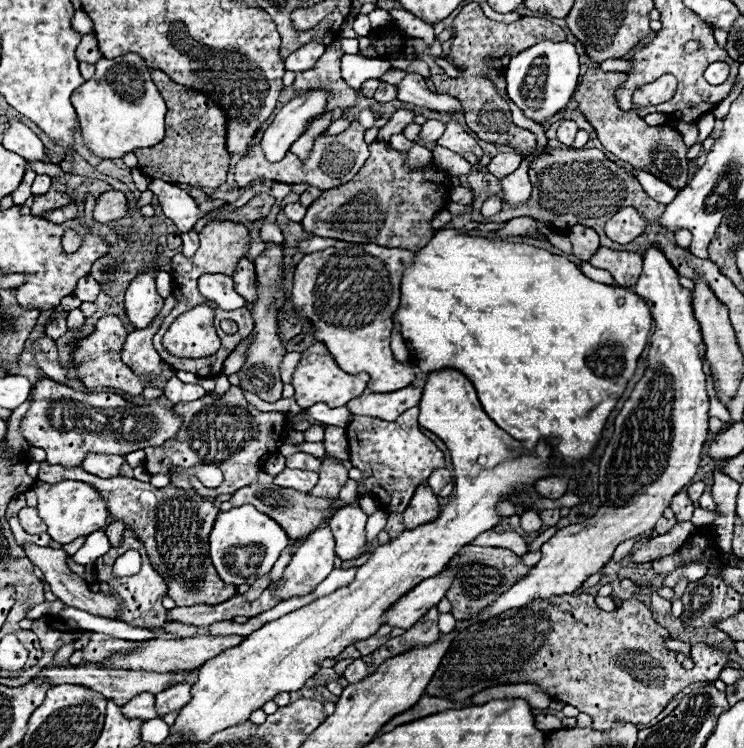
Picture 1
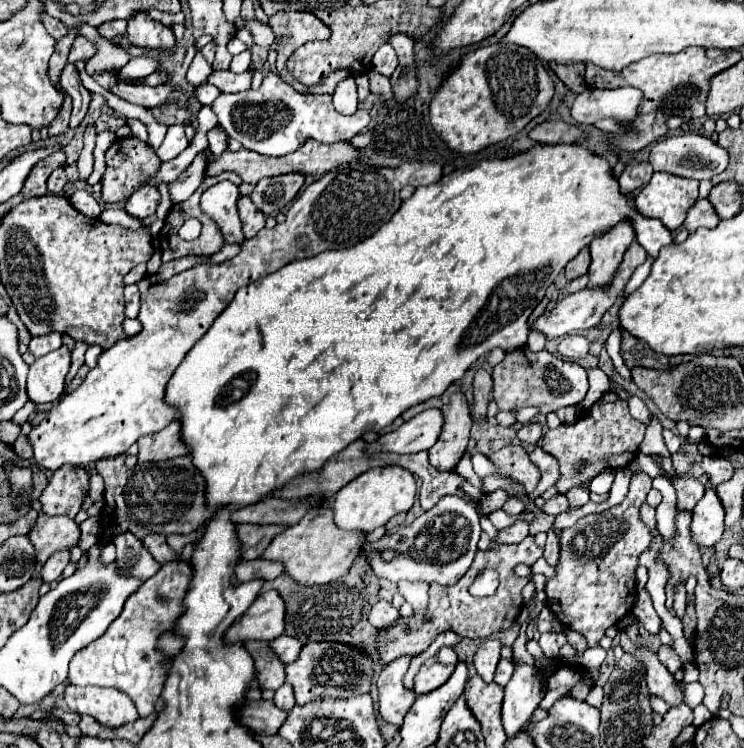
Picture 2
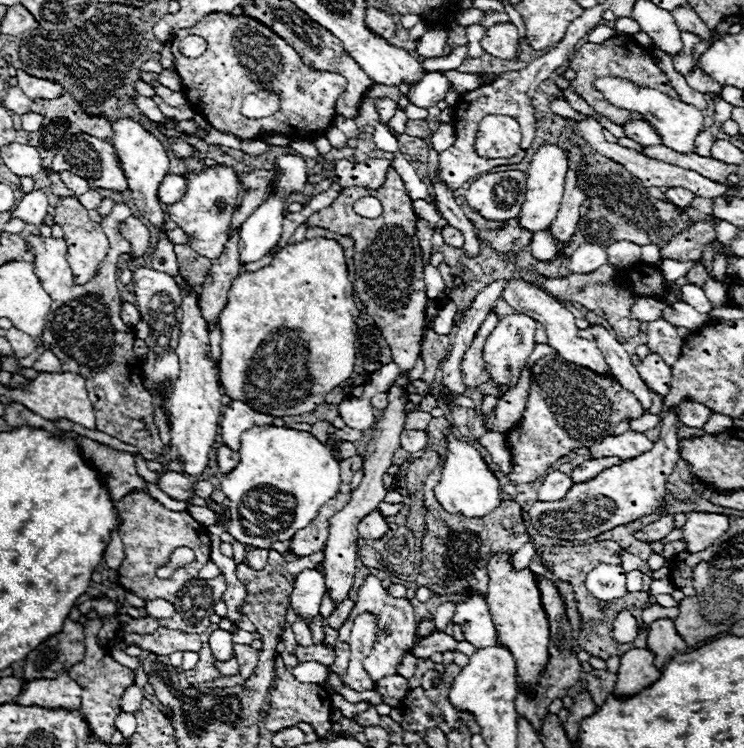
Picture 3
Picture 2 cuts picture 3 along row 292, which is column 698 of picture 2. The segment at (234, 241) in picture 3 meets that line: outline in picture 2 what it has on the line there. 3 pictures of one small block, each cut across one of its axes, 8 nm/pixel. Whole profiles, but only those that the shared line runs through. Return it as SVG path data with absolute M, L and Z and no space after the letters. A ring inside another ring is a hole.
M698 200L690 210L688 210L688 216L684 220L684 226L694 232L696 228L716 228L720 222L720 216L716 214L714 206L710 204L710 200Z

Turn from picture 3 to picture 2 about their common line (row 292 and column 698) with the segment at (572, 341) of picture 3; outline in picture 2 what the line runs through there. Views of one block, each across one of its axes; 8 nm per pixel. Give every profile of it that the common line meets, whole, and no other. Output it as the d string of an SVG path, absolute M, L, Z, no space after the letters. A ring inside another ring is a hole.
M708 490L704 498L692 510L692 540L696 546L712 548L724 534L724 508L718 502L714 490Z

